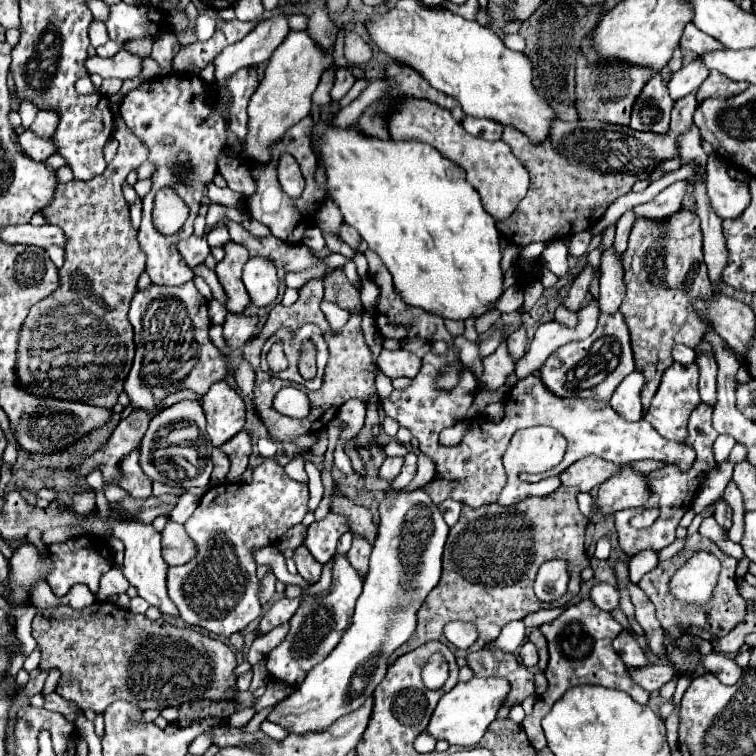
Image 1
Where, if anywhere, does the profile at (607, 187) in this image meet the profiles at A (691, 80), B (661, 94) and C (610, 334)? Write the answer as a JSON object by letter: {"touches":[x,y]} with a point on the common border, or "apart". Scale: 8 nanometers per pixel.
{"A":{"touches":[685,95]},"B":{"touches":[652,131]},"C":"apart"}

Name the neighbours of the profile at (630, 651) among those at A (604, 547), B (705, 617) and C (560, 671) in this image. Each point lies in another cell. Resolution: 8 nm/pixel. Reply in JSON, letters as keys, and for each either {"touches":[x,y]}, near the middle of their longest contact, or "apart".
{"A":"apart","B":"apart","C":{"touches":[616,651]}}

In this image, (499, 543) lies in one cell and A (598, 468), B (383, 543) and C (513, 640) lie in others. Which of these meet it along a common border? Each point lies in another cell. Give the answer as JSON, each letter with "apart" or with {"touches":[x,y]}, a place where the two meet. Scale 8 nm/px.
{"A":{"touches":[572,485]},"B":{"touches":[427,594]},"C":{"touches":[500,631]}}

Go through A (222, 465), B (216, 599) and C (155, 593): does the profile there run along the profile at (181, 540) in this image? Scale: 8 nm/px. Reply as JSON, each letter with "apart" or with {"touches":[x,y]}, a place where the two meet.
{"A":"apart","B":{"touches":[192,542]},"C":{"touches":[161,552]}}

